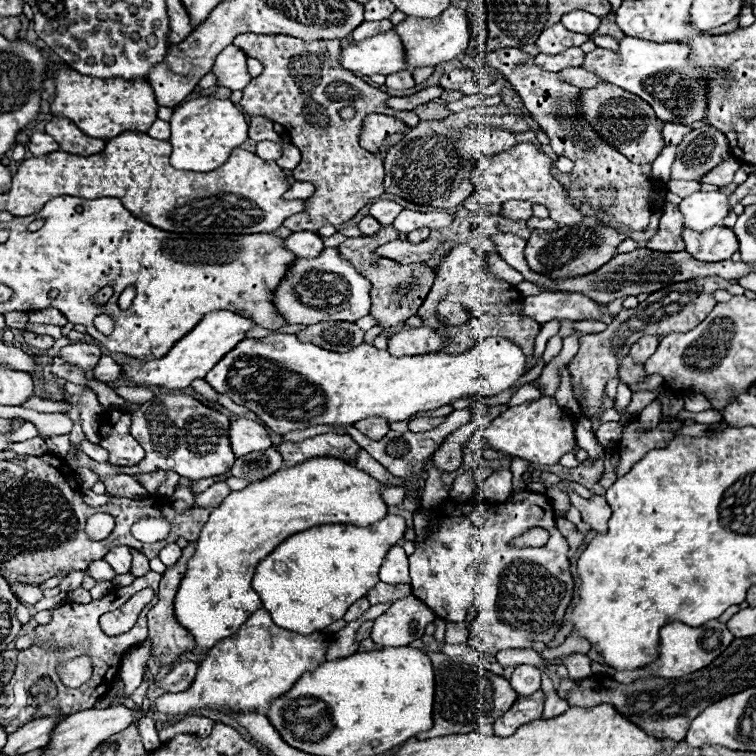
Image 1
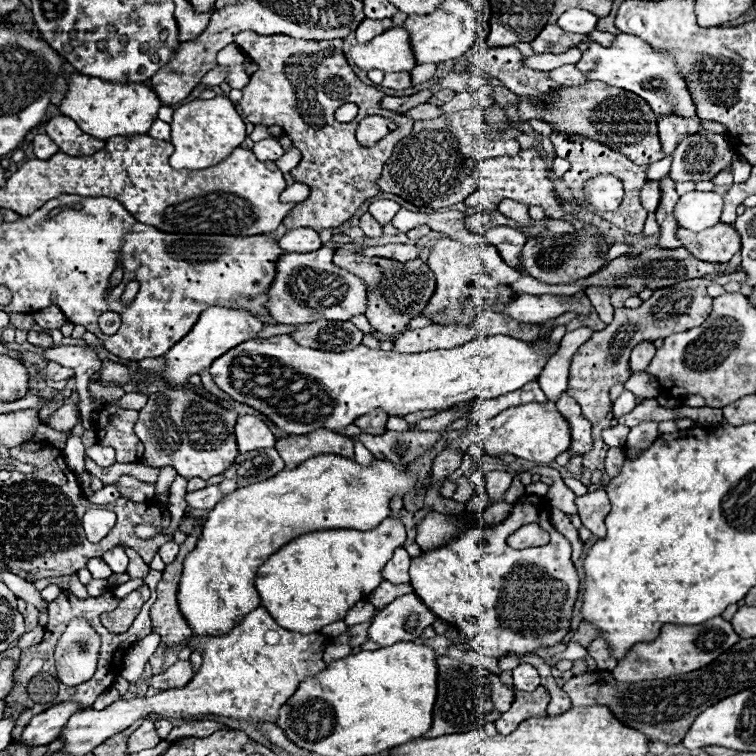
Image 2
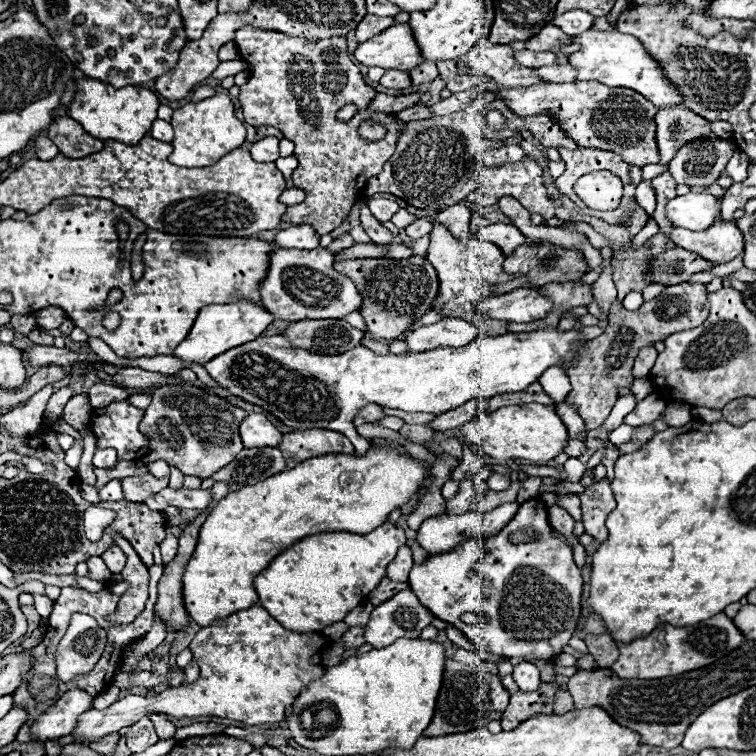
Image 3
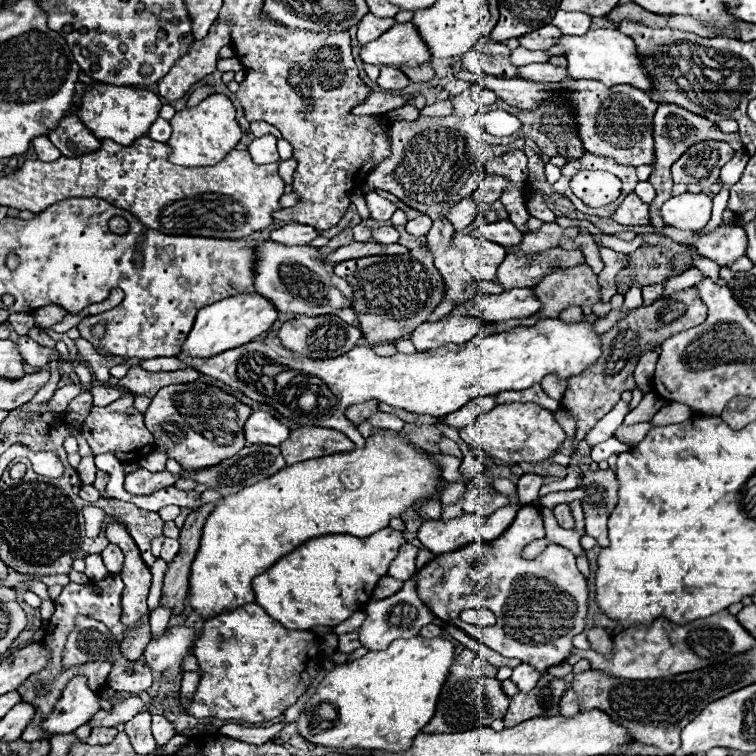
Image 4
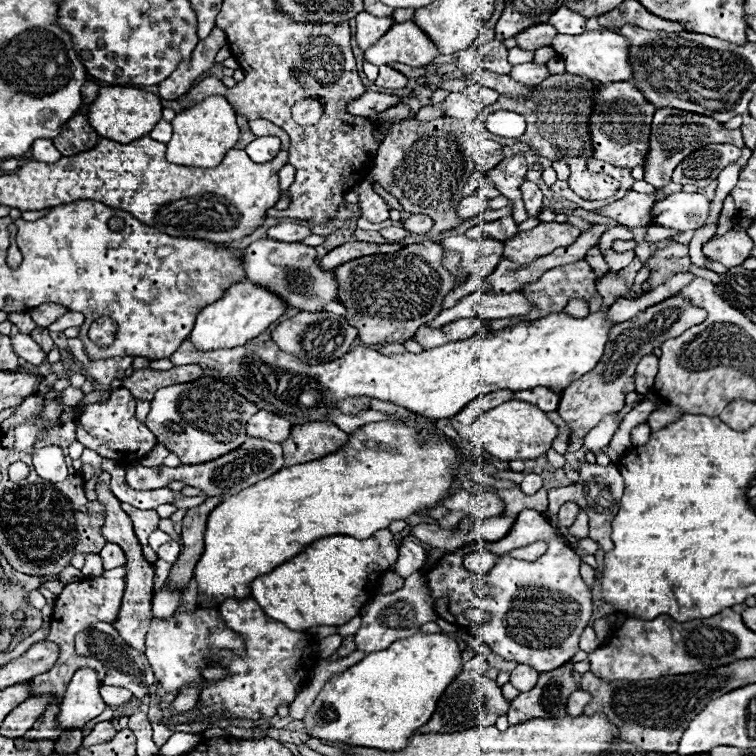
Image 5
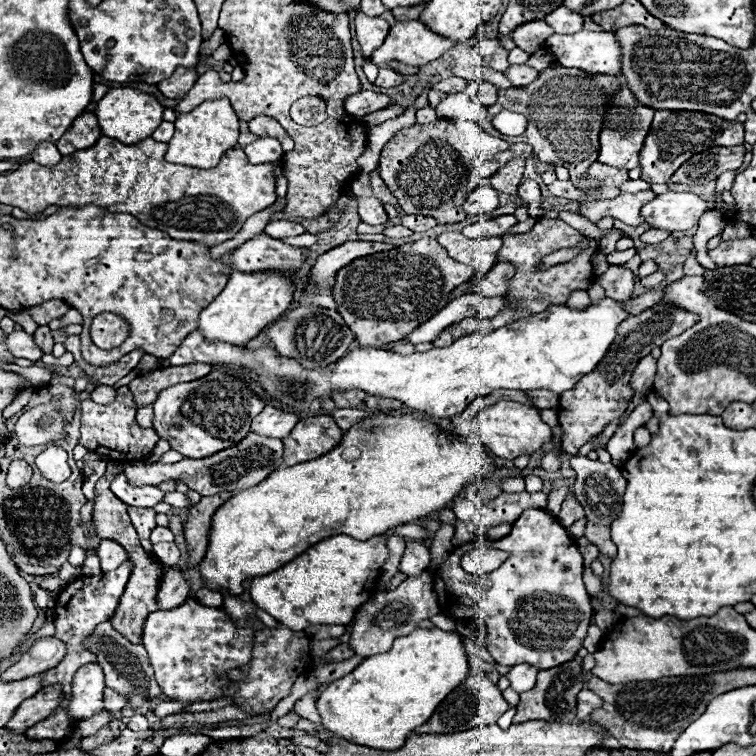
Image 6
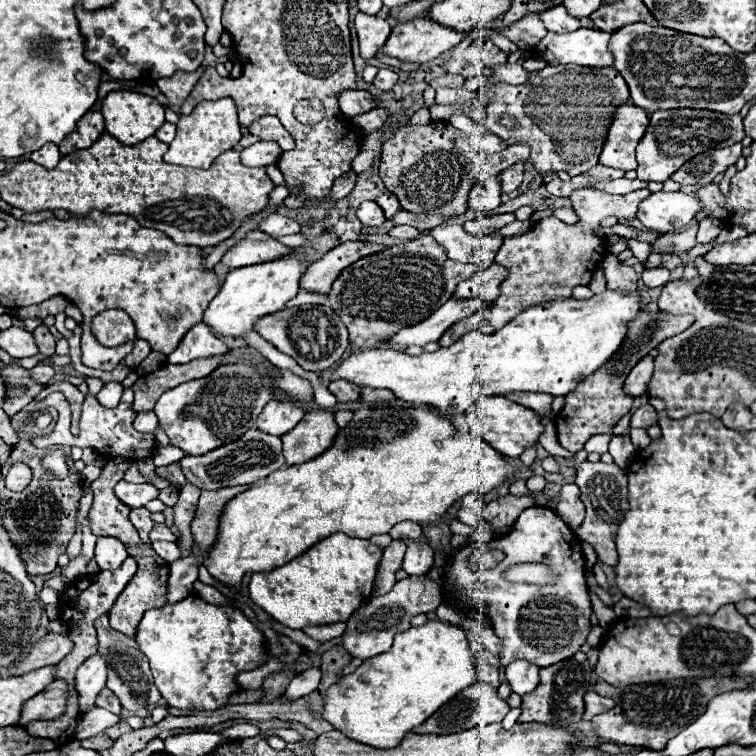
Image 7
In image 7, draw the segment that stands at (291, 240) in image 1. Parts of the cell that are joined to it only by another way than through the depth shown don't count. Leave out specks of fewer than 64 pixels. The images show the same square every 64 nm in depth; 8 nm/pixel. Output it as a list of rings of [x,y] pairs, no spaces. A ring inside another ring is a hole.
[[[278,212],[268,214],[258,228],[270,236],[284,236],[284,234],[298,234],[300,232],[300,224],[288,216],[282,216]]]

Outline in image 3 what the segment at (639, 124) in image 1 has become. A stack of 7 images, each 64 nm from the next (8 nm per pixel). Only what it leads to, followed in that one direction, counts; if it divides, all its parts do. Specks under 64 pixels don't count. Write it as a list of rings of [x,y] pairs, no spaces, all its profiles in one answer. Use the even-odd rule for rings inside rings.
[[[570,82],[570,84],[532,84],[532,86],[500,86],[500,98],[518,116],[536,116],[550,112],[554,120],[580,148],[596,148],[622,156],[628,164],[646,166],[658,164],[658,148],[654,138],[654,114],[658,112],[650,100],[638,96],[630,88],[606,88],[600,82]]]

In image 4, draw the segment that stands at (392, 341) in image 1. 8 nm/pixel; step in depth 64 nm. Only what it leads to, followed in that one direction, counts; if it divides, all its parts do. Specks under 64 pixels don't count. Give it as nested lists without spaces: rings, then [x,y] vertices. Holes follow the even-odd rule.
[[[448,318],[444,322],[424,322],[412,332],[412,344],[418,350],[438,348],[442,344],[462,344],[482,332],[478,318]]]

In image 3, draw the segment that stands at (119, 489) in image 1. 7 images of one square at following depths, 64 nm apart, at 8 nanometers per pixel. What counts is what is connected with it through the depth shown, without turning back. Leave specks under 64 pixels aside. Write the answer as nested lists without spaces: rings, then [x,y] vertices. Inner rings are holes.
[[[142,474],[142,476],[128,476],[122,480],[124,498],[134,502],[144,502],[148,496],[160,492],[166,486],[168,486],[168,476],[156,478],[152,474]]]

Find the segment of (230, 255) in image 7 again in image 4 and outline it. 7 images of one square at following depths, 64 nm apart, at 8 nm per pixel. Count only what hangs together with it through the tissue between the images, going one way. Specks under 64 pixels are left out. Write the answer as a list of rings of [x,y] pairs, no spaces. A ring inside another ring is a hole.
[[[272,240],[258,242],[254,248],[256,268],[254,268],[254,288],[274,302],[276,310],[292,316],[322,316],[332,314],[336,308],[350,308],[352,288],[346,280],[338,278],[334,282],[332,266],[326,262],[326,256],[312,246],[284,246]]]

